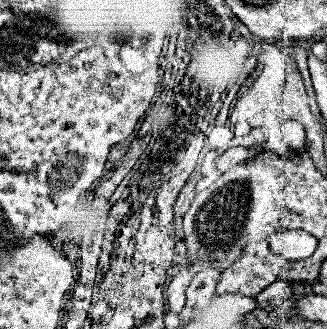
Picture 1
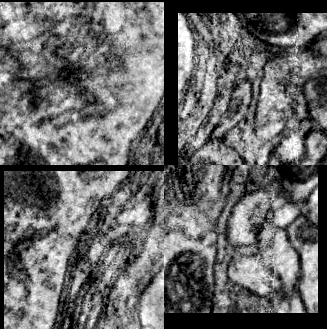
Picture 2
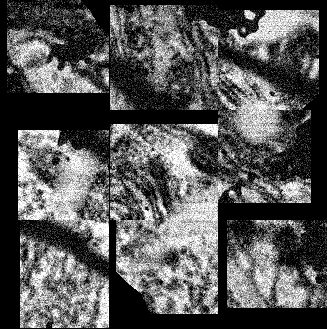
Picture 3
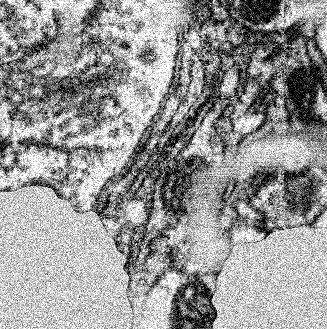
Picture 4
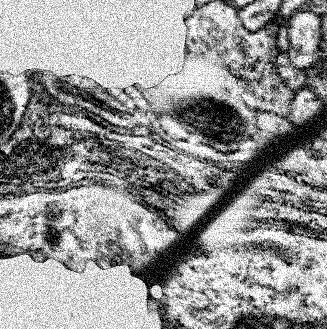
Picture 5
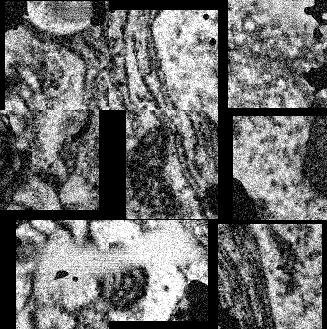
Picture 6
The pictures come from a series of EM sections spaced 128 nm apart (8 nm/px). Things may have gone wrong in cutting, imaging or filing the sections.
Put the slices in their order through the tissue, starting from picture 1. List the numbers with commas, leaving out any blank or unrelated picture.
1, 5, 3, 4, 2, 6

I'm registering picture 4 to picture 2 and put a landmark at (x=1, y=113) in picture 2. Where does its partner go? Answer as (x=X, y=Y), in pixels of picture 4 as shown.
(x=1, y=112)

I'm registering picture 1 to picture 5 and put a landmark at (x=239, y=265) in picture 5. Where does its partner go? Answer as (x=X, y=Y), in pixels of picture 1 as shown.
(x=36, y=237)

